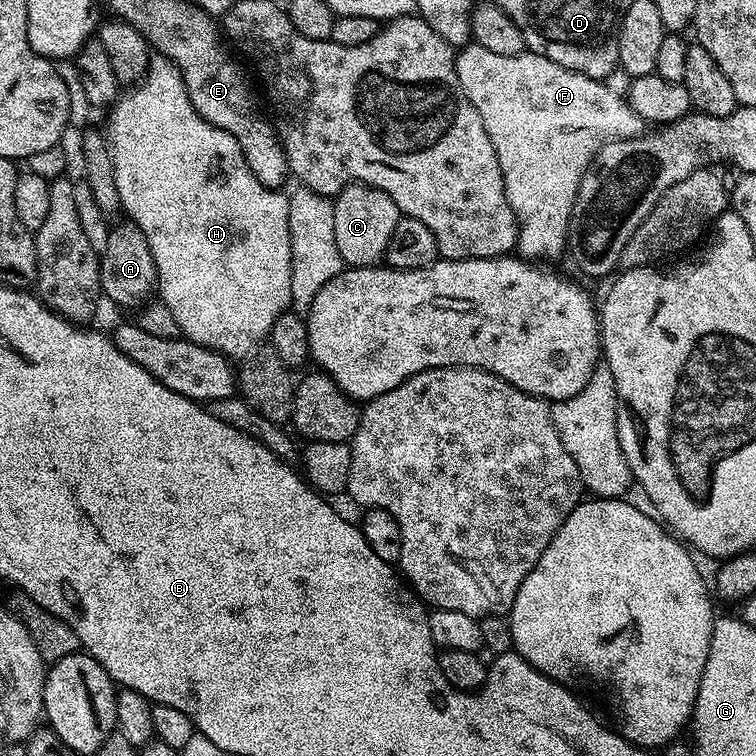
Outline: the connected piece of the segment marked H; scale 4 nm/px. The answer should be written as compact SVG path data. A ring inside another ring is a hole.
M149 59L148 71L145 72L143 80L131 90L125 91L116 103L111 105L108 114L106 139L110 145L114 181L117 182L121 209L132 215L129 216L131 223L138 225L142 234L146 234L146 242L150 242L150 254L154 254L159 299L163 300L166 306L170 306L170 314L174 314L174 322L178 322L183 339L193 340L196 344L215 352L221 352L229 358L247 356L267 337L276 319L282 313L289 311L292 302L290 294L292 247L290 246L288 196L283 191L262 186L262 182L258 182L258 178L250 170L250 166L242 154L242 146L238 146L238 138L234 138L234 134L226 134L226 130L206 122L198 114L198 110L194 110L180 71L170 60Z

